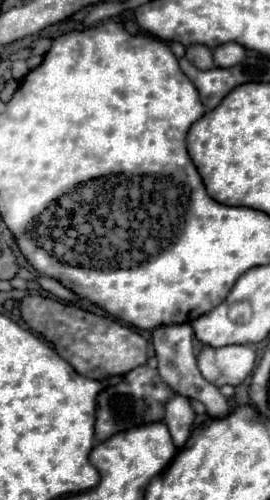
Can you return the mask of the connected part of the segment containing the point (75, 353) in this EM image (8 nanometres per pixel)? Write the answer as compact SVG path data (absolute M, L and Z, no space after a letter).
M25 296L21 300L21 316L31 330L43 334L55 346L57 354L85 378L107 382L109 378L127 374L129 370L147 362L145 338L133 328L107 316L97 316L77 306L65 306L43 296Z

